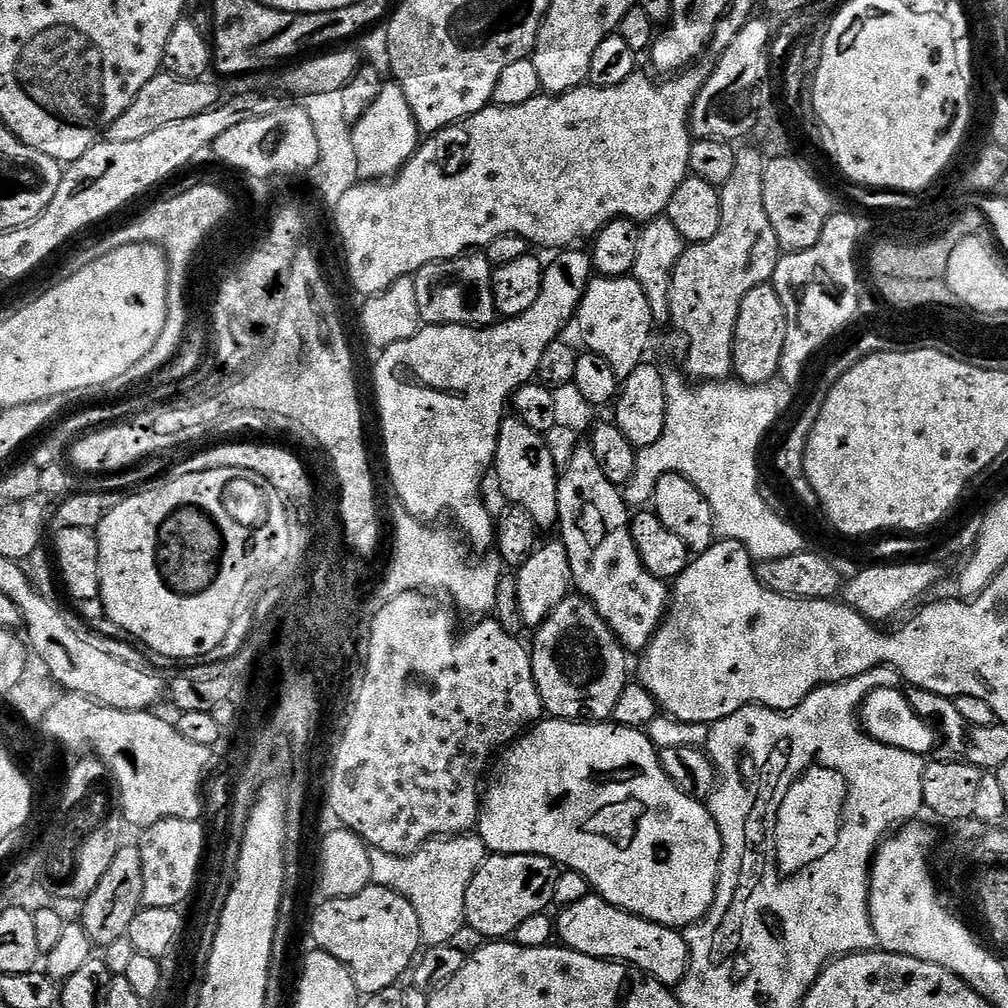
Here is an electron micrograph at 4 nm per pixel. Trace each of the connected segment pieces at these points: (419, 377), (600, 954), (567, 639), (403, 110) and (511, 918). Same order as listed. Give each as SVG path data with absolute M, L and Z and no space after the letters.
M572 250L567 253L569 256L565 258L564 264L556 264L553 268L551 265L547 269L544 276L544 293L538 298L538 302L534 304L531 312L515 318L505 319L503 322L497 322L491 328L467 328L466 326L458 326L457 324L430 324L421 327L420 331L416 332L414 338L410 338L406 342L398 342L394 346L385 348L379 353L380 361L376 364L376 404L380 407L380 424L384 427L384 456L388 459L388 472L392 475L392 484L396 487L398 494L396 496L404 504L410 515L419 518L421 521L436 522L439 516L453 516L457 524L455 524L455 527L467 537L473 549L488 548L491 544L493 547L494 541L498 536L497 521L495 519L492 521L492 516L488 513L487 506L476 495L479 494L480 487L484 484L484 475L487 472L489 475L496 458L496 447L498 446L498 438L500 437L500 425L506 419L504 407L507 404L509 407L510 401L515 397L516 391L523 384L529 383L539 373L540 363L544 361L546 350L555 340L561 339L562 333L560 331L571 320L573 323L574 317L580 311L580 300L583 298L585 290L588 289L590 260L587 255L584 254L584 257L582 253L576 251L580 250Z
M595 894L568 907L561 907L558 913L560 917L557 915L554 921L559 943L574 949L578 954L630 964L669 986L680 985L688 975L688 965L692 963L692 949L689 937L687 940L683 931L644 920L616 908Z
M568 595L555 612L535 629L536 641L530 644L532 669L544 711L557 720L574 720L577 722L604 722L615 717L618 698L622 698L625 688L630 683L628 677L628 659L630 653L620 639L612 633L612 627L596 612L587 596Z
M395 82L385 83L381 87L364 115L355 122L352 134L360 171L365 177L366 175L395 177L416 155L416 150L422 143L422 133L419 125L416 124L410 102L407 101L399 84Z
M489 855L484 865L476 871L475 878L470 882L470 890L466 896L466 924L473 928L480 938L511 937L526 918L540 913L547 913L553 907L555 888L558 877L558 865L545 856L502 856Z

